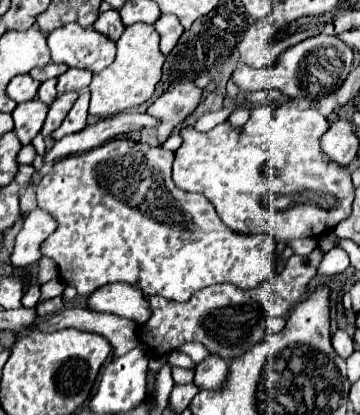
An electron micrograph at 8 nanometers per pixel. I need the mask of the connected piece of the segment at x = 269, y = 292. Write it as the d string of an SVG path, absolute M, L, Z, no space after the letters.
M315 248L309 256L291 256L285 268L265 284L253 290L243 290L233 284L215 284L195 292L189 302L165 300L163 296L149 296L151 318L137 328L139 338L147 344L151 356L163 356L185 342L201 342L211 354L231 360L247 352L253 344L265 338L269 316L287 316L289 310L307 294L309 280L317 274L323 254Z

